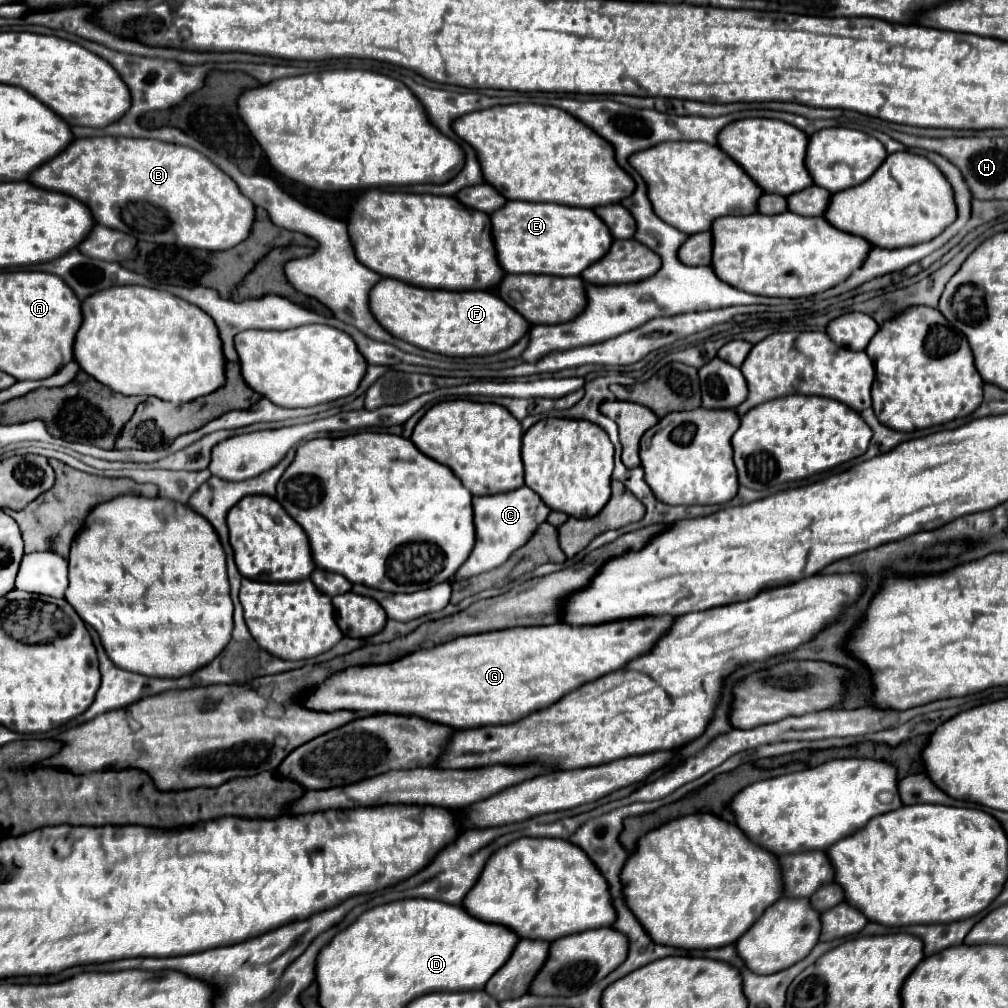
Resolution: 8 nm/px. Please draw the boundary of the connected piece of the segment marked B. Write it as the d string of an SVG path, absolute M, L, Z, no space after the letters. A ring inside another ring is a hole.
M86 137L74 139L68 149L58 157L40 165L28 181L42 185L42 189L54 189L70 197L78 197L94 215L98 225L130 233L136 239L152 241L160 245L178 245L204 251L222 251L232 249L242 243L254 223L254 205L246 199L236 187L236 183L220 171L210 159L202 153L164 143L158 139L126 139L126 137Z

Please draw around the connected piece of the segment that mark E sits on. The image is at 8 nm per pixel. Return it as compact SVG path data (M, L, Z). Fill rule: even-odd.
M508 201L502 209L490 213L490 221L494 225L498 263L506 273L536 271L558 277L580 275L594 261L602 259L612 243L612 235L604 221L600 221L592 209L582 207Z

